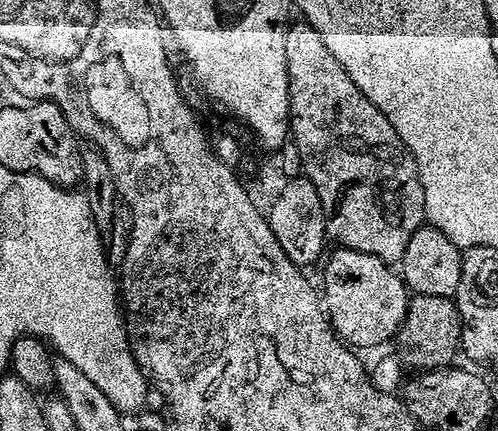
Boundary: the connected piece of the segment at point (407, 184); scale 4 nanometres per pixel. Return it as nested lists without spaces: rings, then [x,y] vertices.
[[[293,22],[285,30],[285,41],[287,42],[287,74],[289,75],[289,131],[291,133],[291,143],[298,147],[299,156],[302,158],[304,176],[315,186],[315,190],[319,190],[319,202],[323,202],[325,231],[328,239],[332,243],[334,240],[334,245],[342,248],[371,254],[375,258],[386,262],[400,262],[407,250],[407,242],[411,242],[411,234],[415,234],[415,230],[422,227],[425,220],[423,186],[421,185],[415,158],[409,153],[407,146],[399,138],[399,134],[395,134],[395,126],[391,126],[391,122],[387,122],[385,115],[361,93],[359,86],[355,86],[355,82],[351,82],[347,70],[343,70],[343,66],[339,66],[335,54],[331,54],[331,50],[327,50],[323,38],[319,38],[319,30],[315,30],[310,24],[304,22],[298,22],[298,24]]]

